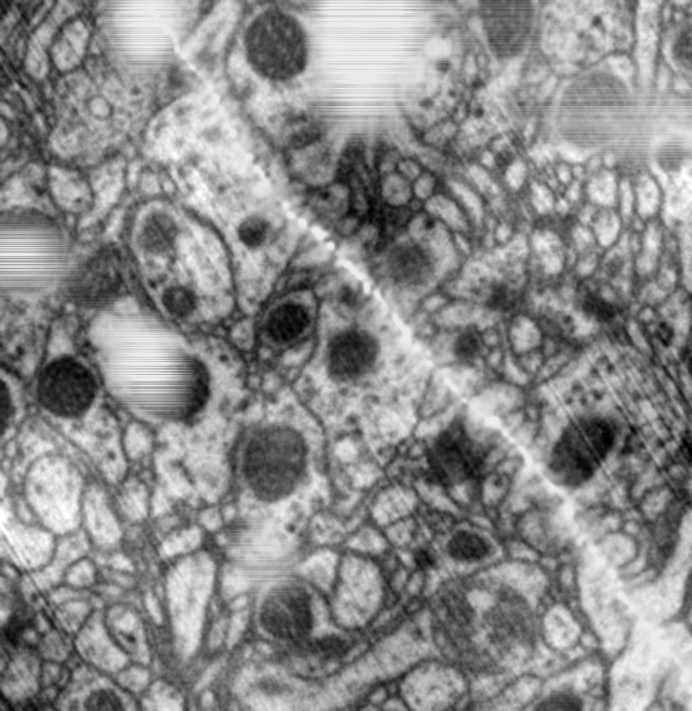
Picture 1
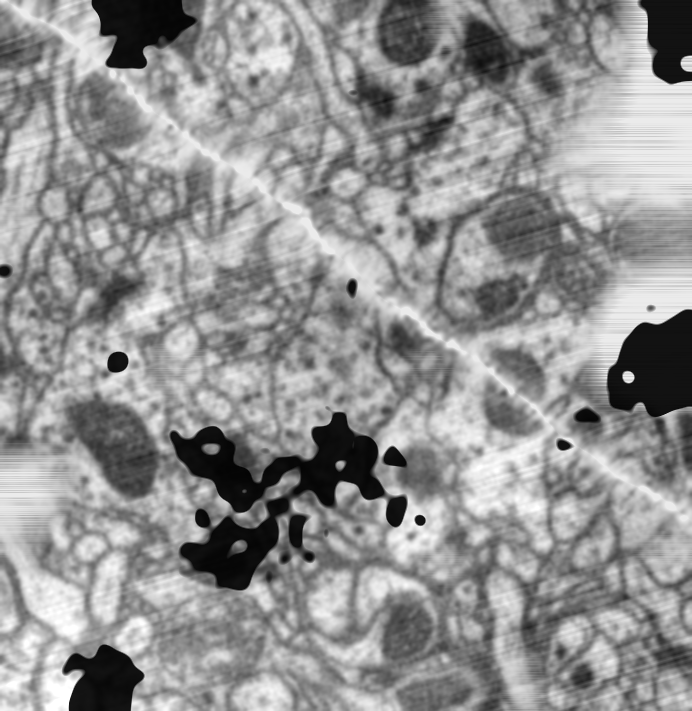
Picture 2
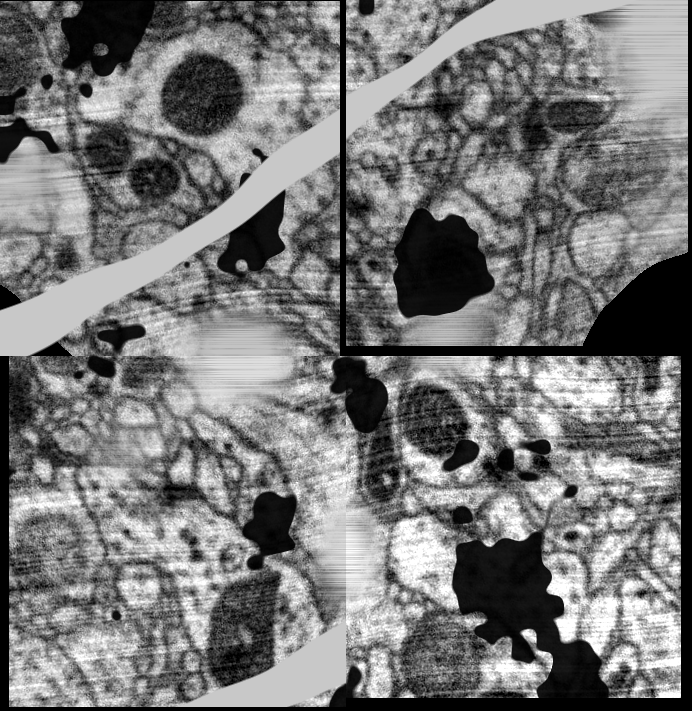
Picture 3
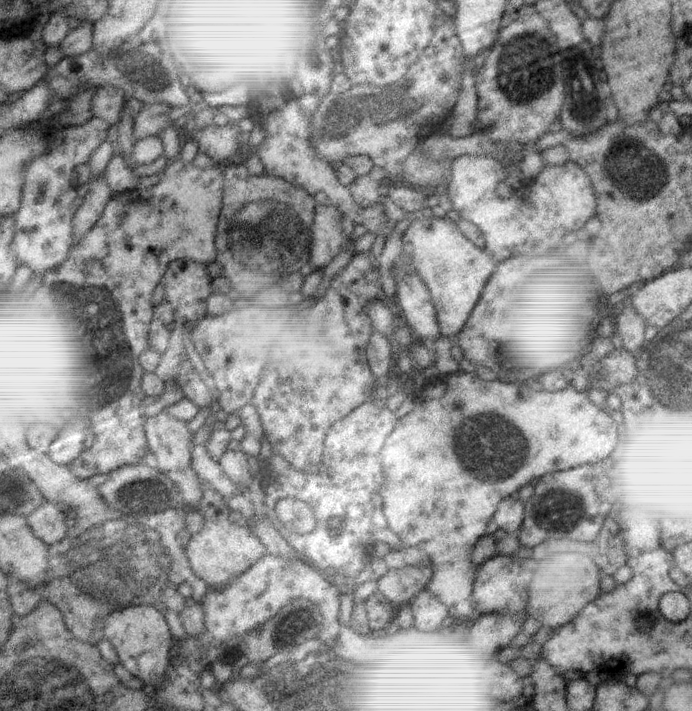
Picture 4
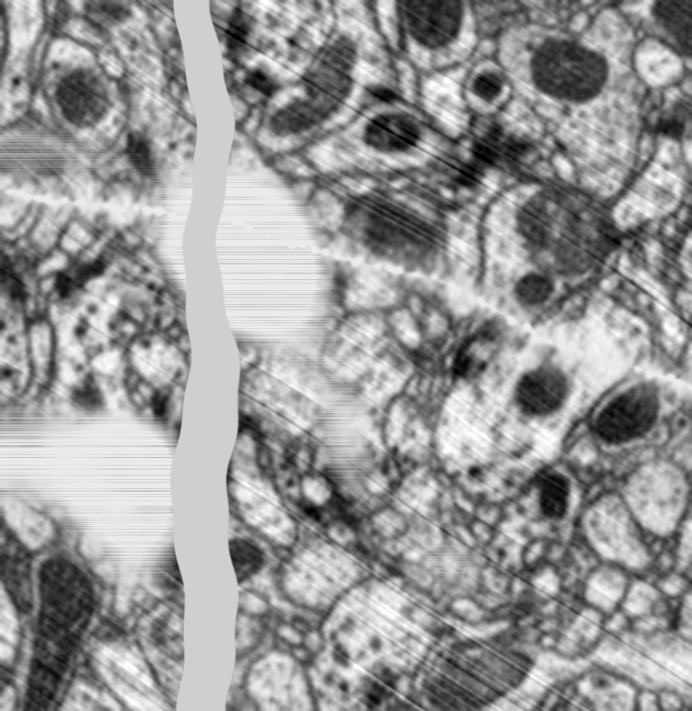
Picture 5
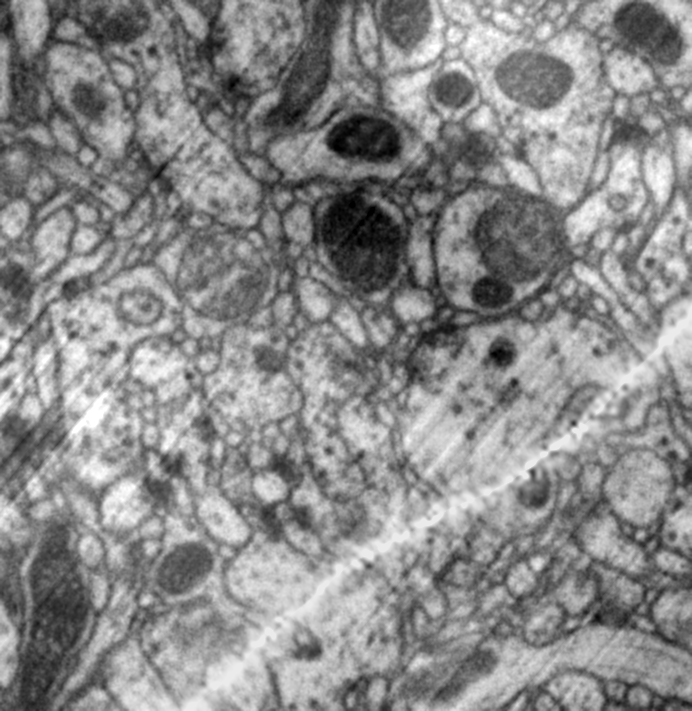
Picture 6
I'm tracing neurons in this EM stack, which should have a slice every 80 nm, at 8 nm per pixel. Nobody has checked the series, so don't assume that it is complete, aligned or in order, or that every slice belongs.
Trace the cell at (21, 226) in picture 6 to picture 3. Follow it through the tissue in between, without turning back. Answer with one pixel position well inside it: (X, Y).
(177, 399)

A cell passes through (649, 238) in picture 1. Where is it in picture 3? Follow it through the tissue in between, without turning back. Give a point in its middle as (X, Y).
(209, 482)

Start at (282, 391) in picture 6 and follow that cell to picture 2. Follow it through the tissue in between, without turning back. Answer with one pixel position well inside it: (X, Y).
(249, 383)

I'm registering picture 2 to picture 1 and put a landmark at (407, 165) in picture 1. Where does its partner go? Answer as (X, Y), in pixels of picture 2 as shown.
(279, 152)

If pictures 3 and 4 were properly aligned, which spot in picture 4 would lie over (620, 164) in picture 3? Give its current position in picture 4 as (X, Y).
(109, 560)

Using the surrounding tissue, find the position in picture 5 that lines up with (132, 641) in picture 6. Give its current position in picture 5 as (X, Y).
(130, 638)

